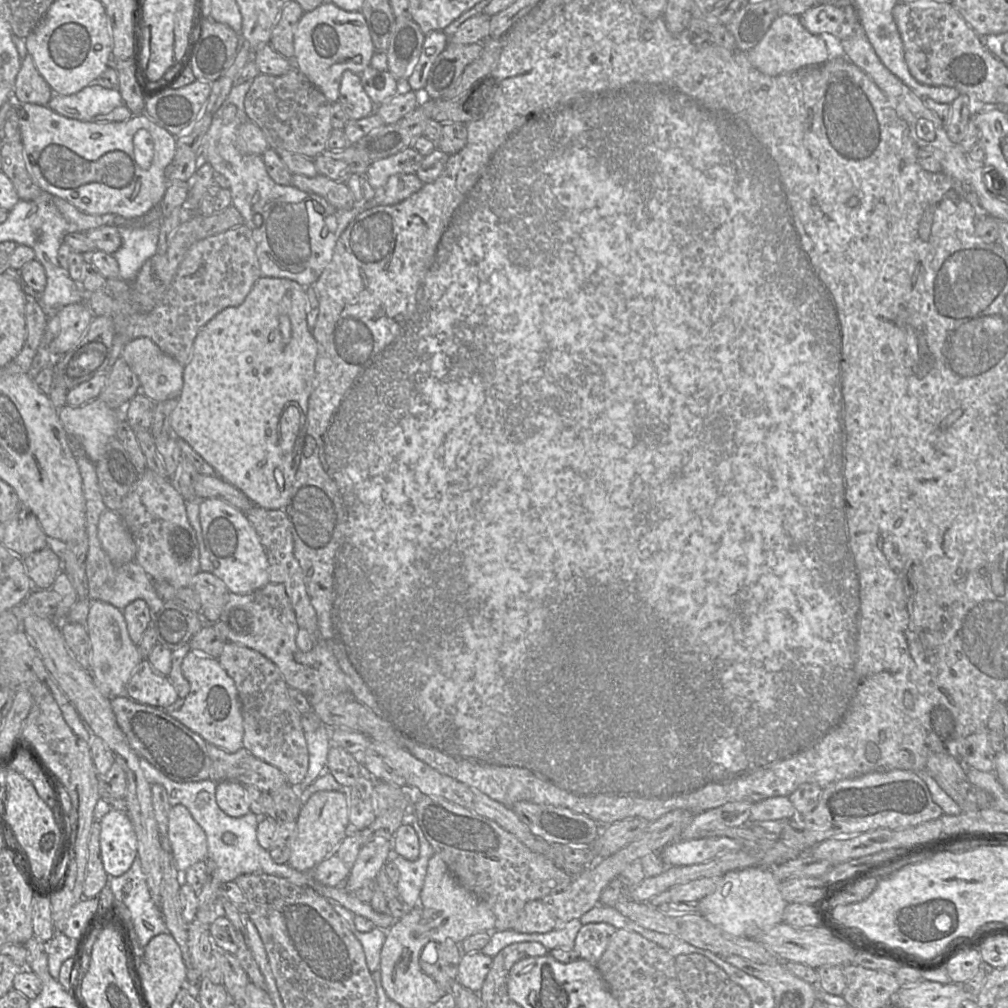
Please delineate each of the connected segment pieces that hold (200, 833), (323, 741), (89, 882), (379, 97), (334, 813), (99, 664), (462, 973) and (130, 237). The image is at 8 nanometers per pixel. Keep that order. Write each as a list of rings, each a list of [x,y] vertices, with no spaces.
[[[182,804],[169,811],[168,841],[174,865],[180,872],[208,857],[205,832]]]
[[[320,725],[313,731],[306,732],[305,739],[309,753],[308,771],[301,783],[292,785],[292,789],[298,797],[326,771],[328,753],[332,747],[330,730],[324,725]]]
[[[94,820],[88,844],[88,864],[83,884],[83,899],[96,898],[107,885],[109,876],[100,857],[100,824]]]
[[[368,66],[358,74],[366,94],[375,105],[380,105],[397,96],[397,80],[389,71],[381,71]]]
[[[345,791],[317,792],[299,811],[294,841],[287,864],[298,872],[310,872],[326,859],[349,834],[350,826]]]
[[[92,601],[84,626],[91,642],[90,665],[87,671],[106,697],[113,699],[125,695],[130,677],[144,658],[138,645],[129,636],[123,611],[106,602]]]
[[[475,952],[463,954],[459,963],[456,981],[464,987],[479,992],[491,968],[493,957]]]
[[[160,219],[139,228],[117,228],[122,243],[112,255],[119,265],[119,278],[132,283],[144,262],[157,252]]]

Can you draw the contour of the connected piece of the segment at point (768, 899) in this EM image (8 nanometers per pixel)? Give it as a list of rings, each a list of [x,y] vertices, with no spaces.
[[[752,866],[729,871],[719,878],[715,890],[698,902],[696,910],[731,935],[759,941],[759,936],[783,922],[788,903],[781,895],[780,884],[770,867]]]

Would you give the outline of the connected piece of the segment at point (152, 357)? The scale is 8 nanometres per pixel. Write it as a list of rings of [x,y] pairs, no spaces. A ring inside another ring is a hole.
[[[150,338],[128,342],[121,356],[140,381],[139,393],[156,403],[178,400],[184,383],[184,366],[165,354]]]

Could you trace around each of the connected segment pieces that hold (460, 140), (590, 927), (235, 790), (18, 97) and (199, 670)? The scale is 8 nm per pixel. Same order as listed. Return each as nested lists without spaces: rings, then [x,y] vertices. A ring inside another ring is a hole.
[[[430,121],[423,132],[423,136],[434,144],[436,150],[452,155],[465,146],[467,129],[463,123],[442,124]]]
[[[589,923],[583,925],[577,933],[573,946],[573,950],[578,954],[578,959],[586,960],[596,965],[616,931],[617,929],[608,923]]]
[[[218,782],[214,796],[219,808],[231,817],[244,816],[250,812],[246,787],[239,782]]]
[[[30,55],[23,57],[12,99],[18,103],[46,106],[53,95],[52,89],[35,67],[32,57]]]
[[[191,651],[181,664],[181,671],[189,683],[189,693],[183,704],[169,714],[169,707],[163,709],[165,713],[181,722],[190,730],[199,734],[207,743],[213,744],[228,752],[236,752],[243,748],[243,718],[242,702],[240,700],[234,680],[221,667],[217,658],[206,655],[201,651]]]

